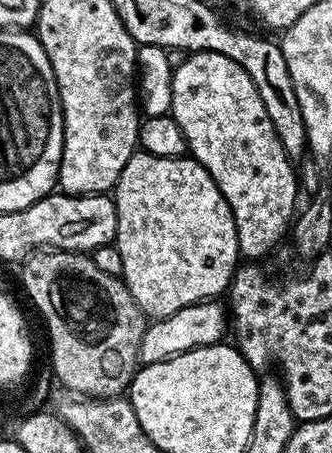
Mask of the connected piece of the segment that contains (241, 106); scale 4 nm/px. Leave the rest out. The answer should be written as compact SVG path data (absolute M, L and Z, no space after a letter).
M200 51L198 53L187 53L182 59L183 62L173 67L172 74L172 100L169 113L176 120L176 124L180 124L180 132L184 132L184 140L186 141L186 149L189 157L195 158L199 164L208 172L208 176L212 176L212 180L216 180L216 188L220 188L220 192L224 196L224 200L228 200L228 208L234 217L236 224L236 236L238 237L238 252L243 259L246 260L262 260L265 254L281 240L287 237L288 231L292 226L292 219L295 217L294 201L300 197L299 175L296 173L295 167L292 165L288 155L284 152L284 148L280 144L280 140L276 136L276 128L272 128L272 120L268 118L267 109L264 108L264 102L260 98L260 92L257 91L256 84L253 83L252 76L248 74L235 60L230 60L227 56L220 55L214 51Z

